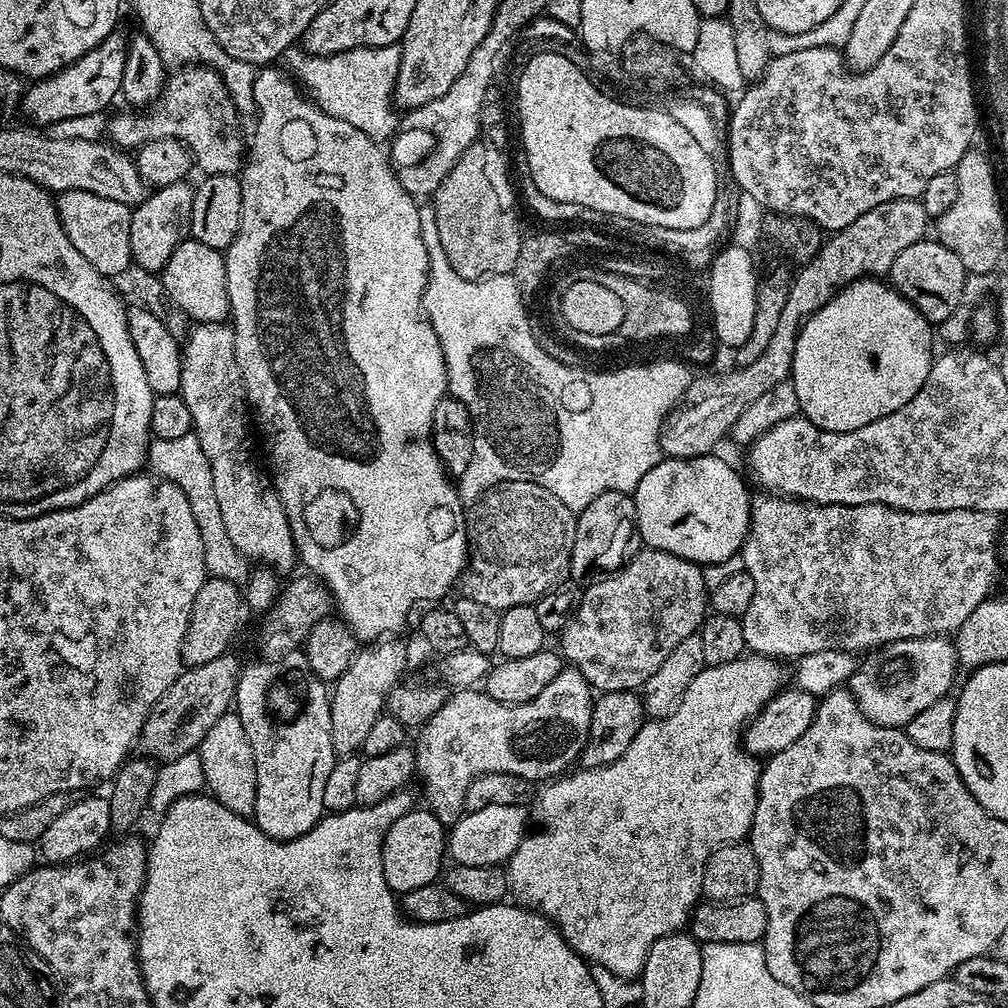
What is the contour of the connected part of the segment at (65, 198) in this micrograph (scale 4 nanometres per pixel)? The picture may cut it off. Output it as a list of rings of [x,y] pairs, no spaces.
[[[86,190],[61,192],[55,197],[60,224],[66,230],[66,238],[105,278],[114,278],[132,263],[130,250],[130,218],[132,208],[122,202],[110,202],[110,198],[98,198]]]

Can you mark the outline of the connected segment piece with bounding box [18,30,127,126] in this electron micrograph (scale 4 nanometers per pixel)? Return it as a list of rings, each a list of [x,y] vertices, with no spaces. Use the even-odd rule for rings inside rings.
[[[112,31],[109,36],[102,38],[102,42],[98,42],[98,46],[86,50],[82,58],[66,65],[61,72],[29,83],[32,85],[29,88],[27,85],[23,93],[19,115],[24,115],[29,125],[47,126],[54,122],[64,122],[66,118],[86,118],[86,114],[107,113],[107,108],[120,96],[126,48],[125,33]]]

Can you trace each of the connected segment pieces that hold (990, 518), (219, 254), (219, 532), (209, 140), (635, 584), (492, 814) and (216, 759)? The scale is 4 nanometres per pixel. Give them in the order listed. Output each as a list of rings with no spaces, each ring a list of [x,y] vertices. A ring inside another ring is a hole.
[[[756,494],[752,497],[752,517],[748,536],[744,539],[742,555],[745,558],[744,571],[754,578],[754,596],[749,609],[743,614],[744,647],[749,653],[773,658],[799,658],[806,654],[818,654],[818,650],[842,650],[861,654],[867,648],[891,646],[897,640],[919,640],[921,636],[944,636],[955,634],[970,618],[970,614],[983,600],[993,595],[996,575],[1000,572],[1000,556],[996,553],[996,539],[1000,536],[1001,517],[994,512],[958,509],[940,512],[907,512],[885,504],[809,504],[802,500],[790,500],[775,494]]]
[[[185,238],[170,254],[170,262],[166,262],[164,271],[159,273],[160,281],[166,286],[166,294],[174,298],[178,310],[187,314],[189,321],[196,324],[219,324],[227,321],[230,316],[230,298],[228,297],[228,283],[226,282],[226,262],[224,252],[214,246],[206,246],[206,242],[198,242]]]
[[[195,431],[182,434],[182,438],[153,439],[148,445],[146,464],[159,479],[168,480],[178,486],[182,494],[186,494],[186,502],[190,502],[194,522],[198,522],[198,534],[202,534],[205,573],[208,576],[226,578],[226,582],[247,585],[250,562],[236,549],[234,542],[230,542],[230,534],[226,534],[226,525],[218,507],[218,497],[214,495],[214,474],[210,470],[210,462],[206,462],[202,442],[198,442]]]
[[[205,64],[180,66],[173,72],[176,73],[173,76],[171,73],[165,79],[160,97],[148,105],[146,110],[124,110],[128,112],[120,112],[113,120],[107,121],[107,139],[121,150],[135,150],[158,138],[174,138],[188,147],[194,157],[195,167],[201,168],[201,173],[209,176],[231,176],[239,173],[246,159],[246,132],[240,129],[241,113],[236,111],[222,78]]]
[[[641,547],[639,551],[623,568],[587,585],[574,615],[558,636],[565,661],[579,670],[597,693],[643,689],[650,674],[666,662],[670,650],[682,638],[699,633],[710,604],[701,565],[662,550]]]
[[[485,806],[482,810],[464,812],[447,833],[446,852],[461,868],[500,866],[518,850],[529,828],[530,812],[524,806]]]
[[[229,710],[210,726],[206,738],[202,738],[199,749],[204,775],[204,788],[226,806],[226,810],[234,810],[234,814],[251,817],[256,810],[258,798],[258,778],[254,770],[254,750],[250,746],[250,738],[246,738],[246,730],[242,726],[239,715]]]

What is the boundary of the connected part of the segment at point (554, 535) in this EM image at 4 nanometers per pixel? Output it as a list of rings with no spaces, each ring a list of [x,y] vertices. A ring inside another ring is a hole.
[[[517,480],[495,484],[467,509],[466,523],[468,563],[458,581],[460,596],[474,598],[474,602],[482,602],[482,606],[503,610],[510,606],[535,605],[547,592],[559,589],[569,579],[576,516],[562,502],[558,502],[546,486]]]

